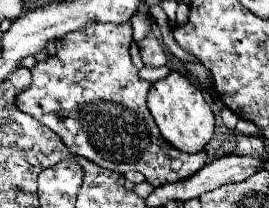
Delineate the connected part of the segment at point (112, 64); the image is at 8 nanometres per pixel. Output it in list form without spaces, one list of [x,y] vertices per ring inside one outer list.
[[[94,22],[80,30],[68,32],[62,38],[56,38],[56,54],[48,56],[44,62],[36,62],[32,72],[32,84],[16,94],[16,106],[46,124],[52,132],[60,136],[60,140],[68,146],[68,150],[76,156],[88,158],[108,170],[124,174],[128,170],[138,170],[146,176],[152,186],[164,186],[172,182],[180,182],[194,172],[198,172],[208,154],[180,154],[180,150],[172,150],[156,130],[156,124],[146,106],[146,96],[150,90],[150,82],[138,78],[138,70],[130,60],[130,42],[132,42],[132,24],[106,24]]]

